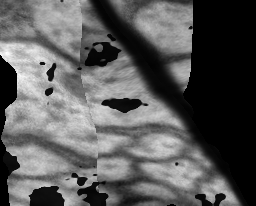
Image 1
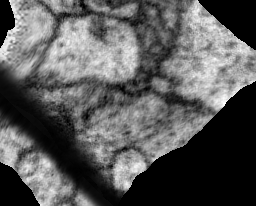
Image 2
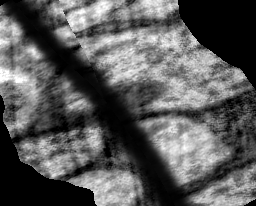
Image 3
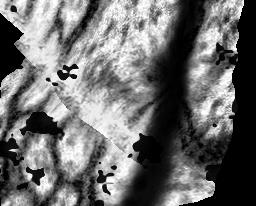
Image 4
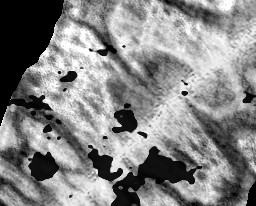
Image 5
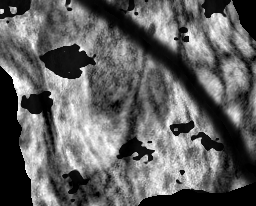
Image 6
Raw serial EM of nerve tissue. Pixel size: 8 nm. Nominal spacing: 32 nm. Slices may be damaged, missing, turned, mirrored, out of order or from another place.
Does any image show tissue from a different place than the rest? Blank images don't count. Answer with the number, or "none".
2

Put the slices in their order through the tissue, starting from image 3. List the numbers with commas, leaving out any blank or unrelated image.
3, 1, 5, 6, 4

